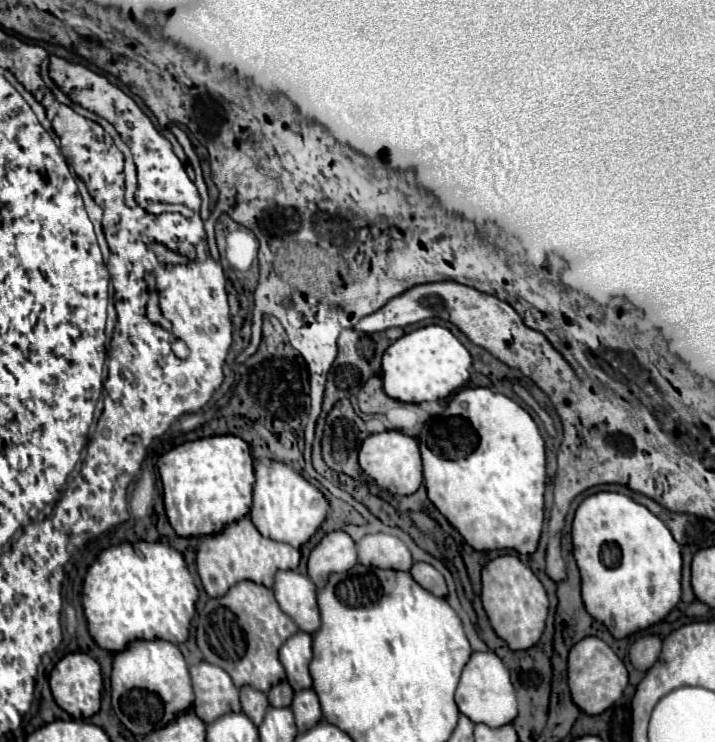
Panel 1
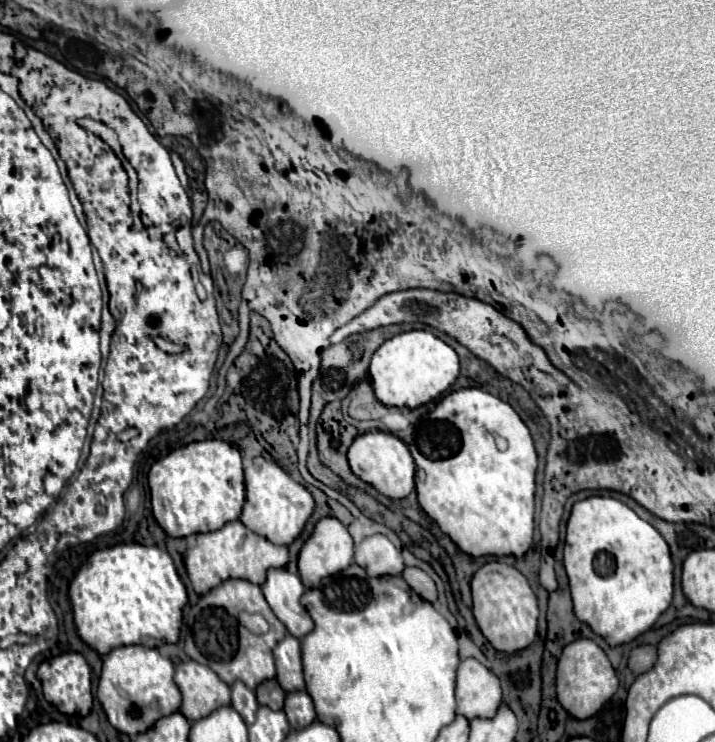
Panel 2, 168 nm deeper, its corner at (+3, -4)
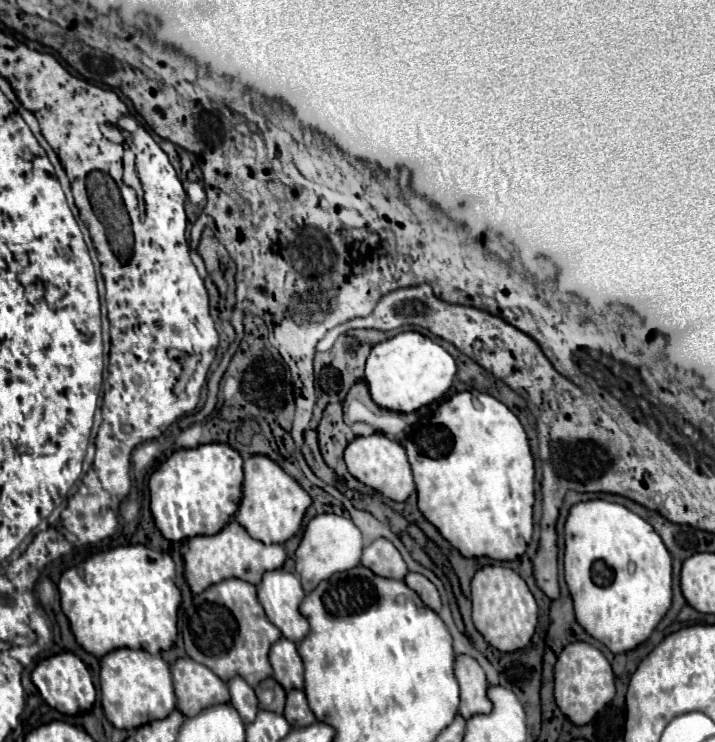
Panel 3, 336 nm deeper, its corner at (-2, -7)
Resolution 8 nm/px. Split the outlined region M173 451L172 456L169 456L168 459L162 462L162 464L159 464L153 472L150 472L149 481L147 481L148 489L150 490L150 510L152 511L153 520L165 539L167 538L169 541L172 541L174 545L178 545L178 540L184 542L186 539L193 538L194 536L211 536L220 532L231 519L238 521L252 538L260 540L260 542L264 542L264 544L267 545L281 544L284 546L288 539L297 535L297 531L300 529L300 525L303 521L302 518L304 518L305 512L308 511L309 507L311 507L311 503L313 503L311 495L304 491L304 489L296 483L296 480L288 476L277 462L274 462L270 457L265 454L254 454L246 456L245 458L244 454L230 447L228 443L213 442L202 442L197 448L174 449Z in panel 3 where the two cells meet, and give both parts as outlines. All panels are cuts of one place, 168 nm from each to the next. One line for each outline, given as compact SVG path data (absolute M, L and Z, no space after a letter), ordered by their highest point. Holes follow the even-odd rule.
M202 442L197 448L173 451L150 472L147 485L155 525L165 539L178 545L178 540L217 534L233 519L242 498L245 456L228 443Z
M254 454L244 458L242 498L233 519L238 521L252 538L267 545L284 546L288 539L297 535L302 518L311 507L311 503L311 495L270 457L265 454Z

